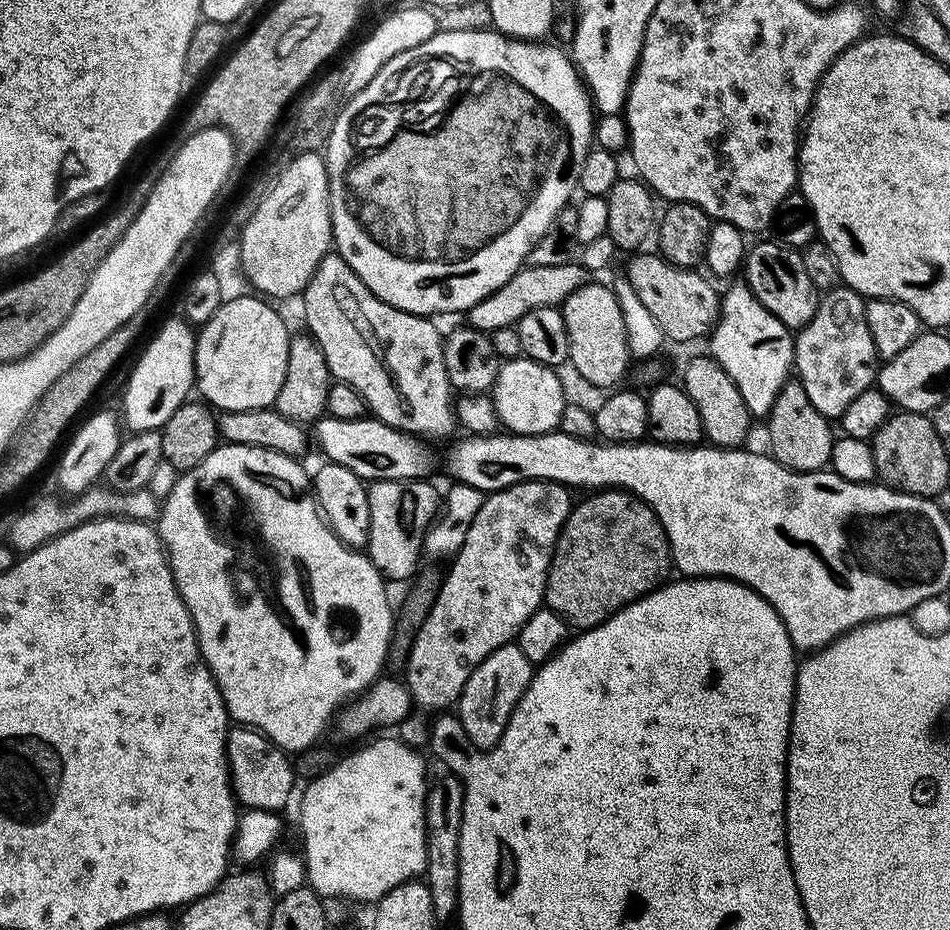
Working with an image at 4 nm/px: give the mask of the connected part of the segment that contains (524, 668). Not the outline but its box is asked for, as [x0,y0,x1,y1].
[458,642,534,750]

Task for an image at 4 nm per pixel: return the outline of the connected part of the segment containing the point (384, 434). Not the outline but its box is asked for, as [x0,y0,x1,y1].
[314,415,428,482]

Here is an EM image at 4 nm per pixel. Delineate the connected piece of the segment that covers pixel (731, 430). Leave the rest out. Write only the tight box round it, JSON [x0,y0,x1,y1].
[682,355,754,448]

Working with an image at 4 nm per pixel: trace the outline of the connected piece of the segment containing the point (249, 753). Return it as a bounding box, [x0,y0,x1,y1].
[228,726,292,813]

